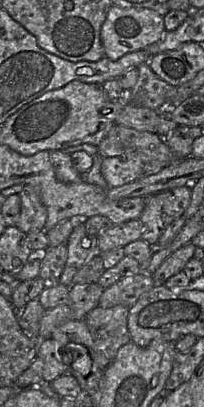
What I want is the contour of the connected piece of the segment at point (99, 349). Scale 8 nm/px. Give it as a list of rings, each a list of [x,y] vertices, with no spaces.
[[[98,305],[84,318],[93,337],[90,372],[105,371],[118,350],[131,341],[127,327],[128,311],[129,308],[123,305],[109,308]]]

